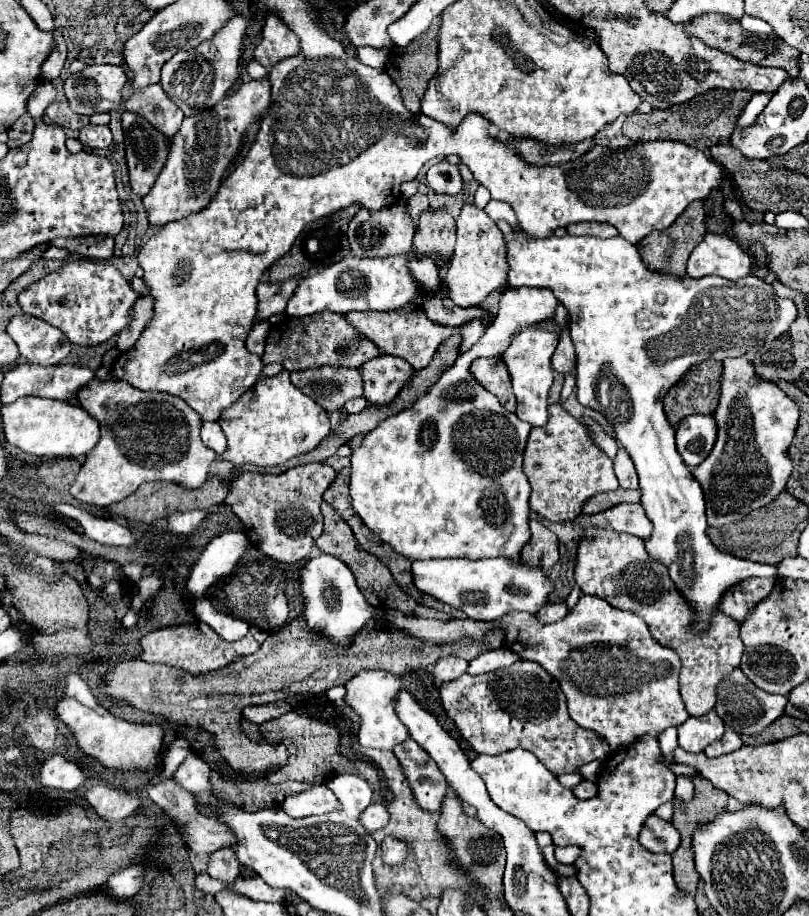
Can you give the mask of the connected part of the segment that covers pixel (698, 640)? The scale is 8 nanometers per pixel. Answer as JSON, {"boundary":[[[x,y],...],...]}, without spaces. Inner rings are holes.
{"boundary":[[[609,528],[583,530],[577,550],[575,582],[583,594],[593,594],[607,600],[619,610],[629,610],[641,616],[647,622],[651,636],[661,646],[667,646],[679,654],[679,688],[685,708],[691,716],[703,716],[705,712],[715,708],[717,682],[721,680],[721,676],[733,672],[733,668],[737,668],[741,662],[743,642],[739,638],[737,622],[729,620],[729,616],[725,616],[723,612],[715,612],[711,628],[707,632],[691,632],[689,624],[693,624],[693,612],[689,612],[689,604],[675,590],[667,568],[647,554],[641,538],[613,532]]]}

